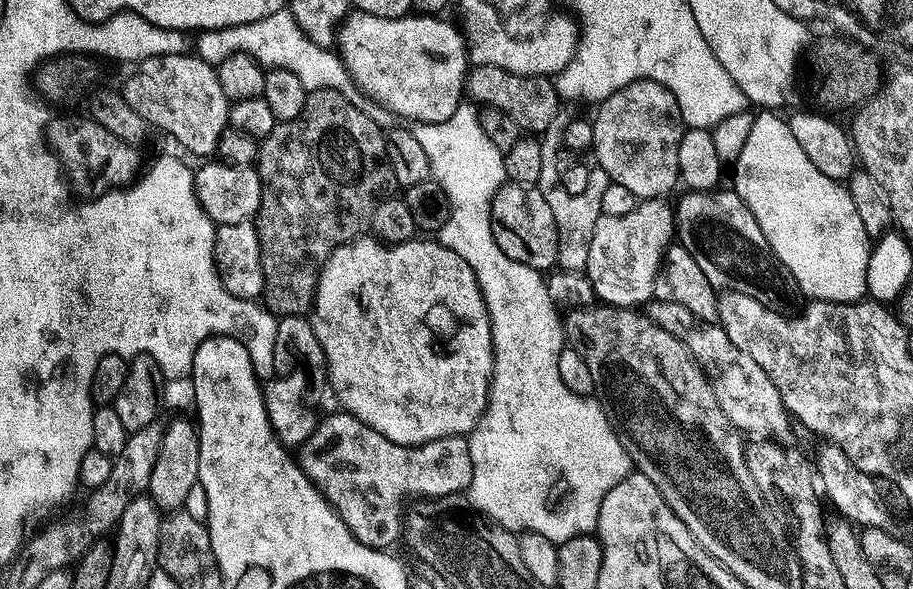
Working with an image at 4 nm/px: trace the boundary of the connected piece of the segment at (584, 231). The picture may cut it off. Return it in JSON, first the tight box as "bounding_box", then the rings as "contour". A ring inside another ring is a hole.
{"bounding_box":[538,158,610,272],"contour":[[[546,158],[542,162],[538,189],[547,200],[555,202],[553,216],[557,230],[558,264],[561,269],[579,272],[586,268],[590,254],[590,242],[594,238],[594,226],[600,221],[602,215],[602,193],[606,191],[606,186],[610,181],[606,170],[598,166],[589,167],[588,173],[590,178],[582,194],[566,194],[566,190],[560,185],[561,169],[556,168],[552,158]],[[557,200],[560,201],[557,202]]]}

